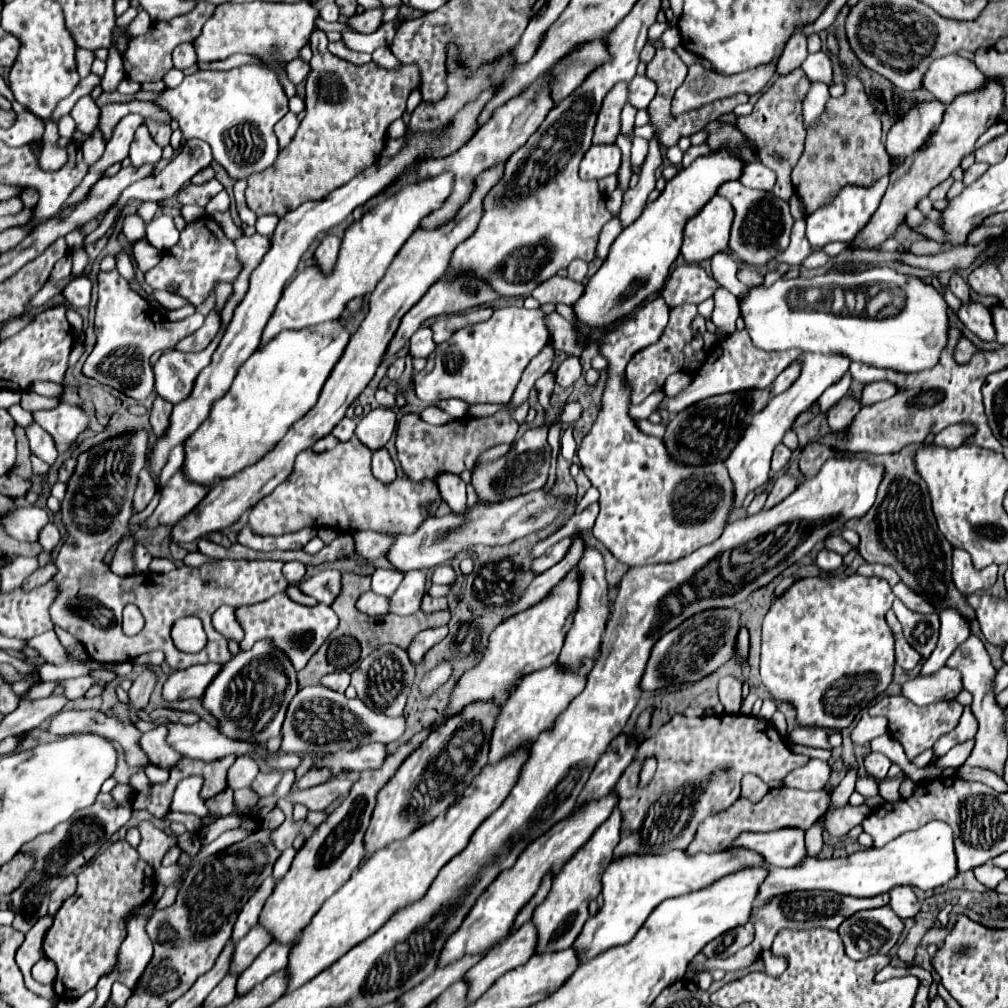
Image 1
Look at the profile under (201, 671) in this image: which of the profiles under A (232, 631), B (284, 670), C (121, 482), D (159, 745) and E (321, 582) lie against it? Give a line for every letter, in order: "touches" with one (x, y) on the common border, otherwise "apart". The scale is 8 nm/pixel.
A: apart
B: touches (211, 681)
C: touches (196, 664)
D: apart
E: apart

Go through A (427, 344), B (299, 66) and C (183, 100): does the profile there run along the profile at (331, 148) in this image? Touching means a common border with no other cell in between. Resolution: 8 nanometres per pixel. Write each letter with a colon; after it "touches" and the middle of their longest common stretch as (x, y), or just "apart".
A: apart
B: touches (309, 71)
C: touches (267, 167)

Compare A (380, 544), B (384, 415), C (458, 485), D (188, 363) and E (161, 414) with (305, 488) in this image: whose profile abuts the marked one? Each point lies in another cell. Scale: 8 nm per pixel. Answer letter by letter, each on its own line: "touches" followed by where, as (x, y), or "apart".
A: touches (373, 532)
B: touches (362, 443)
C: touches (438, 488)
D: apart
E: apart

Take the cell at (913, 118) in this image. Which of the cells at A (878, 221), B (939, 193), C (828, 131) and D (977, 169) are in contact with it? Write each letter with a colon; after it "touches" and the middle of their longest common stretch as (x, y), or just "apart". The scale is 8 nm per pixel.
A: touches (929, 137)
B: apart
C: touches (888, 152)
D: apart

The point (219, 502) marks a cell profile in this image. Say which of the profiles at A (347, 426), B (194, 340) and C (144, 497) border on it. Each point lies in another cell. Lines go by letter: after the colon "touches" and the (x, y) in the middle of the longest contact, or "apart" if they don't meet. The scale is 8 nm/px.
A: touches (336, 424)
B: apart
C: apart

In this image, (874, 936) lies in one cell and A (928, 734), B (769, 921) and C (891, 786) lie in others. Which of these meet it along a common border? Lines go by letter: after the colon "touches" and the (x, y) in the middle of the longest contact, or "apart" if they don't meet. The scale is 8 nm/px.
A: apart
B: touches (859, 911)
C: apart

